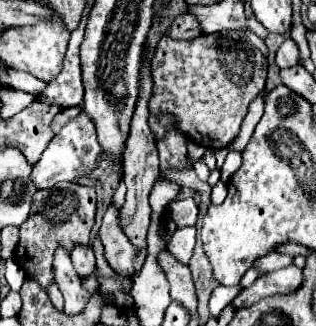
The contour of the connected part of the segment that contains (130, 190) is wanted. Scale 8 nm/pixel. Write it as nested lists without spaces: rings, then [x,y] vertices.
[[[141,69],[141,87],[139,87],[139,101],[135,107],[135,115],[131,121],[131,131],[129,131],[129,139],[123,151],[123,179],[127,185],[127,197],[125,197],[125,205],[121,209],[121,227],[123,233],[129,237],[129,241],[133,245],[139,247],[139,255],[135,259],[135,271],[141,269],[145,255],[147,255],[147,229],[149,229],[149,217],[151,217],[151,205],[149,205],[149,193],[159,177],[159,157],[157,157],[157,147],[155,147],[155,139],[153,133],[147,125],[147,117],[149,117],[149,103],[151,97],[151,71],[149,69]]]

